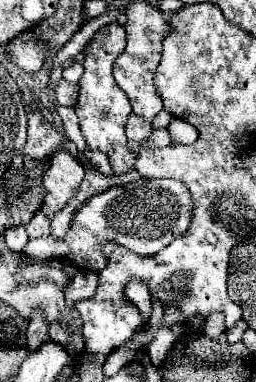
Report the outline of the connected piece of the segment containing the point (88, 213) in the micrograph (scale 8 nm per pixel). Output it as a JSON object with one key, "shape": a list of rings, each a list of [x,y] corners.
{"shape":[[[141,179],[141,181],[133,181],[129,185],[123,185],[123,187],[111,187],[99,195],[93,195],[91,199],[87,199],[83,203],[83,207],[79,211],[75,211],[71,227],[62,240],[55,239],[55,237],[29,239],[27,247],[23,249],[23,255],[29,259],[57,258],[61,261],[69,261],[83,271],[89,271],[89,269],[101,271],[107,265],[107,257],[101,251],[101,245],[105,241],[113,241],[113,243],[127,247],[131,253],[135,253],[139,257],[153,257],[163,247],[167,247],[173,241],[173,237],[185,233],[185,229],[189,227],[189,209],[191,209],[189,193],[185,193],[185,185],[181,185],[181,181],[173,181],[173,179],[149,179],[147,181],[147,179]]]}

